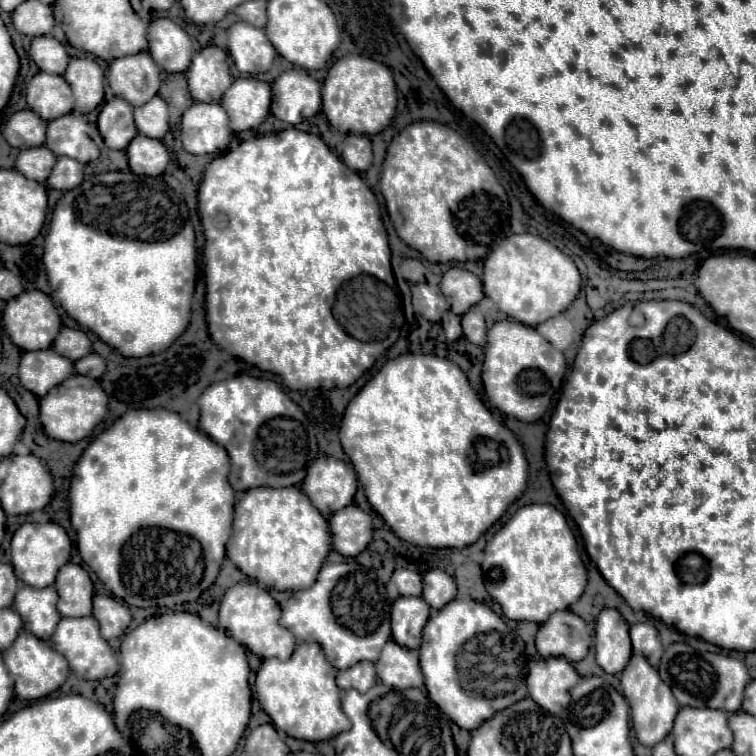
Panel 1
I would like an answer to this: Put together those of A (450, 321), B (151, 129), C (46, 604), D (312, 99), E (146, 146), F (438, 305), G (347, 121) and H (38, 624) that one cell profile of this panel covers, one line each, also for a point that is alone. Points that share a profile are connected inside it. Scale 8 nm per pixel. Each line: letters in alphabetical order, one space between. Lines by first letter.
A
B
C H
D
E
F
G

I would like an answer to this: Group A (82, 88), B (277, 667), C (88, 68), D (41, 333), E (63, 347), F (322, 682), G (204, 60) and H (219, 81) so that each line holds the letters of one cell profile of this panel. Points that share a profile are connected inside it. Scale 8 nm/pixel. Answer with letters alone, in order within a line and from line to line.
A C
B F
D
E
G H

